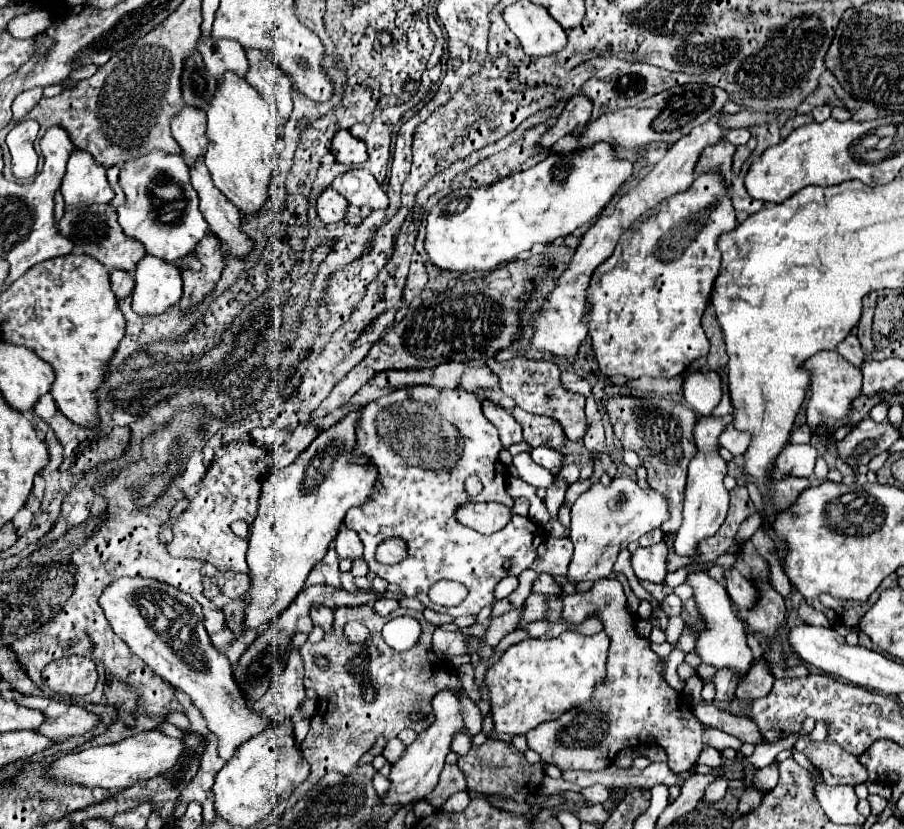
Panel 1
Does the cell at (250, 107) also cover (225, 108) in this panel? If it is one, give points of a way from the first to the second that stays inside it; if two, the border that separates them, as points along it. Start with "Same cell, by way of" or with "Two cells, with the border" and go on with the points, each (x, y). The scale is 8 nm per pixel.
Same cell, by way of (237, 106)

